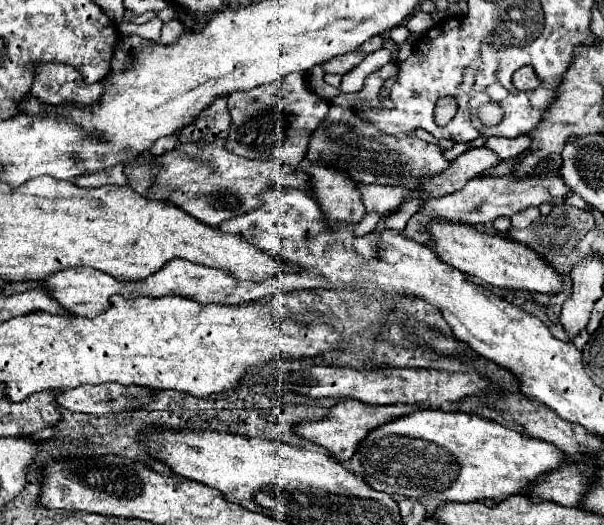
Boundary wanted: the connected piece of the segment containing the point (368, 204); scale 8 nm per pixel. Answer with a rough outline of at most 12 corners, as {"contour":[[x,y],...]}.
{"contour":[[358,185],[366,213],[388,217],[408,199],[404,187]]}

